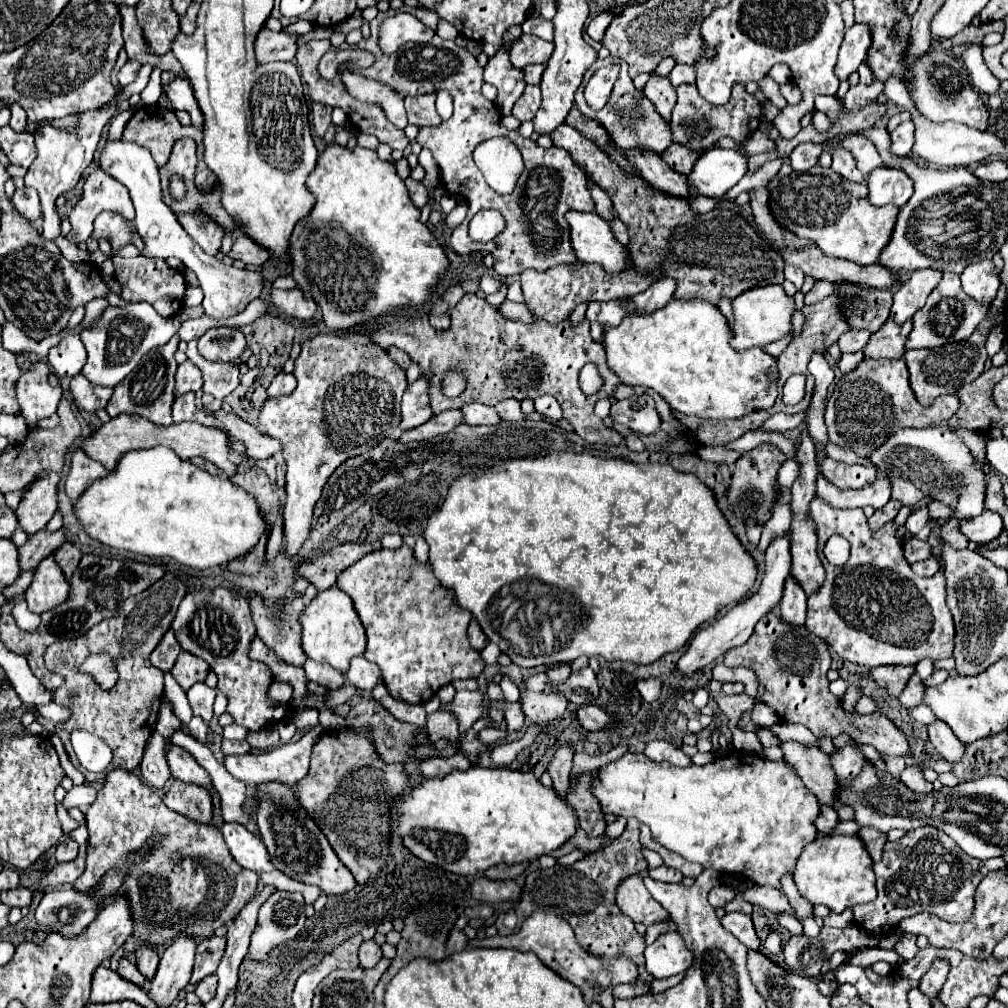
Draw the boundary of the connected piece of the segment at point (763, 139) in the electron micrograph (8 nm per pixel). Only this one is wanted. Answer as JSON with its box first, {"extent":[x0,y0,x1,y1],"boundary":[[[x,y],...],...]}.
{"extent":[744,121,776,156],"boundary":[[[762,121],[759,128],[749,136],[744,143],[744,149],[749,156],[776,150],[775,141],[766,134],[774,128],[772,122]]]}

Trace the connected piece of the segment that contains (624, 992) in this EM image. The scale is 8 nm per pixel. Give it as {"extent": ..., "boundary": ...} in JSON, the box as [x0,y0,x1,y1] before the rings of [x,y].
{"extent":[614,984,650,998],"boundary":[[[624,984],[624,986],[616,986],[616,990],[614,990],[614,996],[618,996],[618,998],[634,998],[634,996],[646,994],[648,990],[650,990],[650,984],[646,984],[646,986]]]}

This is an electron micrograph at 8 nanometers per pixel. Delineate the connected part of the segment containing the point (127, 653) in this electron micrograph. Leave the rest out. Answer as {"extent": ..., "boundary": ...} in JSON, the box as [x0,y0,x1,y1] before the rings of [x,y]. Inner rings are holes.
{"extent":[44,572,186,782],"boundary":[[[166,572],[156,584],[146,588],[142,594],[130,596],[120,606],[120,610],[114,618],[102,620],[100,624],[96,624],[92,630],[88,630],[84,636],[80,636],[76,640],[60,640],[60,642],[54,642],[52,646],[48,646],[48,650],[44,654],[46,668],[62,674],[66,678],[66,684],[62,688],[68,692],[66,700],[72,710],[72,718],[66,720],[64,724],[58,724],[56,734],[64,742],[70,762],[84,774],[86,782],[102,782],[106,778],[106,772],[110,772],[110,770],[116,770],[116,768],[134,770],[140,764],[144,746],[152,734],[152,718],[158,716],[160,696],[164,692],[164,674],[150,664],[148,656],[156,648],[156,644],[160,642],[164,632],[170,628],[184,594],[186,594],[186,584],[176,574]],[[100,650],[106,650],[112,654],[118,674],[120,674],[116,686],[110,692],[102,690],[92,680],[92,676],[80,672],[80,664],[90,654],[98,654]],[[72,730],[86,730],[86,732],[102,738],[112,748],[114,758],[104,772],[96,774],[96,772],[88,772],[80,766],[80,762],[72,750],[72,744],[70,744]]]}

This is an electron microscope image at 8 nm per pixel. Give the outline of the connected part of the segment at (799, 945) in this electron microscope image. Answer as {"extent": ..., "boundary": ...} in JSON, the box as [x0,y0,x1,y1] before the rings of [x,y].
{"extent":[782,926,880,978],"boundary":[[[824,926],[816,938],[808,938],[804,934],[792,936],[782,946],[782,958],[786,968],[812,978],[820,974],[824,960],[830,958],[836,950],[852,950],[852,944],[860,944],[860,948],[876,948],[878,942],[880,936],[870,936],[858,926],[850,926],[844,930]]]}

